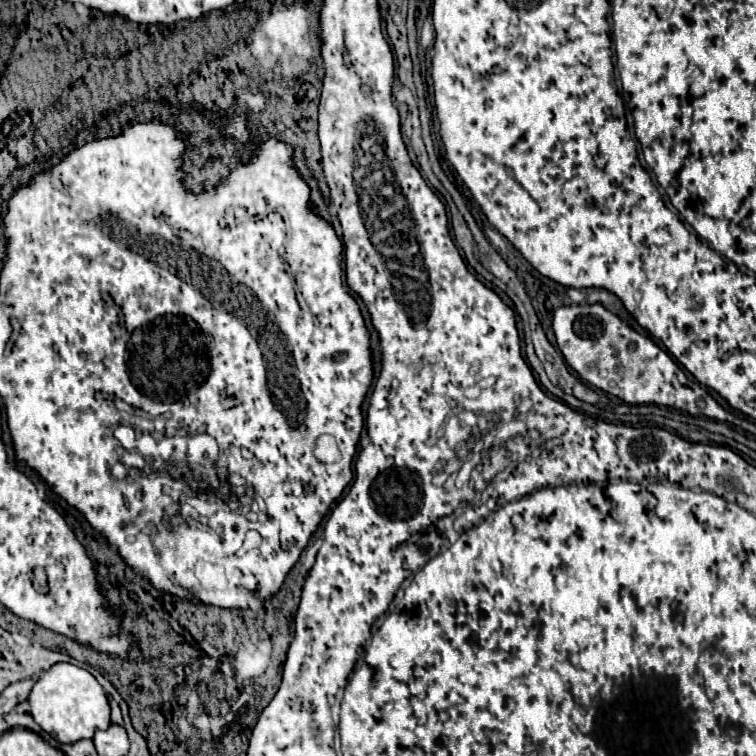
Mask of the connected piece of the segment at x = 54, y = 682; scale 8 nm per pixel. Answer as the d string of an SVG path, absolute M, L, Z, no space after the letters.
M58 662L50 666L42 674L42 678L34 684L28 696L28 704L30 704L30 714L40 724L40 728L62 744L72 744L82 738L92 738L96 728L106 730L110 726L110 706L104 688L96 682L96 678L90 672L74 664Z

